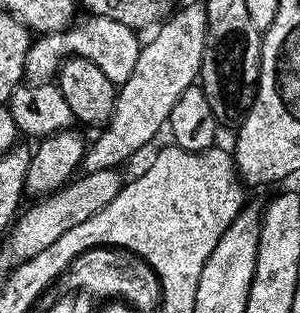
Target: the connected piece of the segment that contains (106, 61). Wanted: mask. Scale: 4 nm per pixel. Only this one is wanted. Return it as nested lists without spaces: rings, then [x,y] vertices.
[[[88,17],[85,23],[78,23],[62,31],[41,34],[28,50],[27,74],[36,81],[51,80],[65,59],[77,55],[86,57],[86,61],[94,61],[94,65],[98,65],[112,83],[125,83],[130,73],[134,73],[134,65],[138,65],[142,46],[142,39],[136,36],[139,34],[133,28],[122,25],[122,21],[110,21],[106,17]]]

